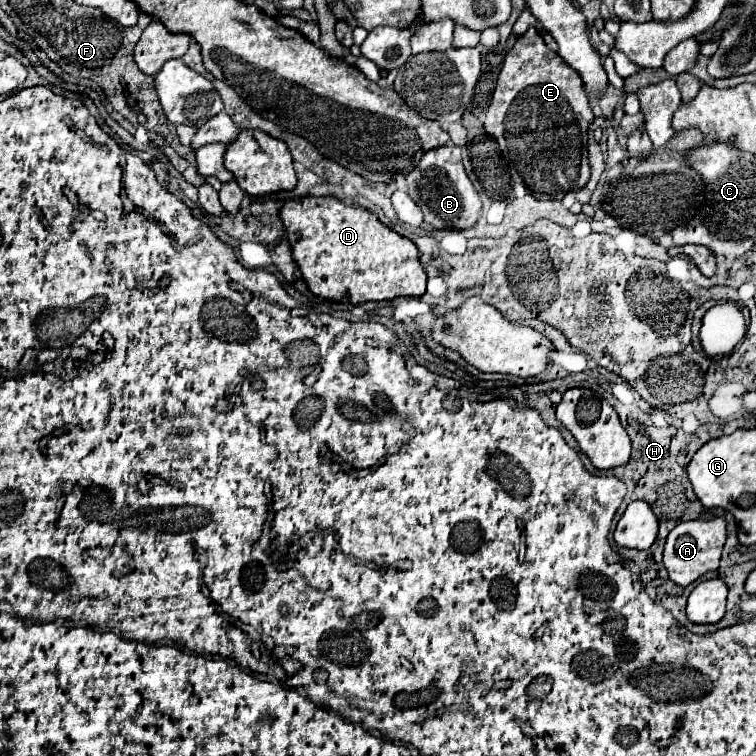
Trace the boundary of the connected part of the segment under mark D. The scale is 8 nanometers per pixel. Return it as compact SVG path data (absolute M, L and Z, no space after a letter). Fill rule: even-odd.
M303 197L287 201L281 207L281 219L291 243L293 257L303 273L303 279L311 293L325 297L329 301L341 301L341 303L367 303L367 301L385 301L395 297L421 297L425 293L427 273L419 261L419 251L413 241L407 237L397 235L393 229L379 223L379 219L363 209L363 207L351 207L343 201L337 201L333 197Z

